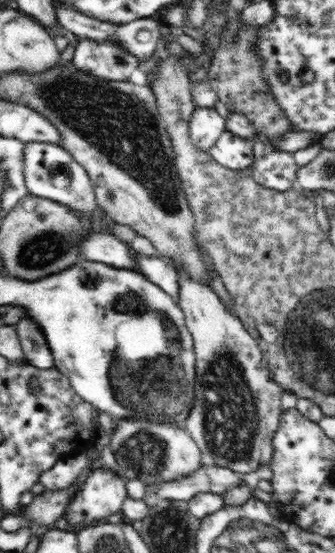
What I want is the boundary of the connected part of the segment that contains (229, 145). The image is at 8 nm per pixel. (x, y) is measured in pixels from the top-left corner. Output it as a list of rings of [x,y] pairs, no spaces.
[[[225,130],[211,146],[209,153],[219,165],[225,168],[235,171],[246,170],[256,163],[253,144],[253,140],[237,137]]]

